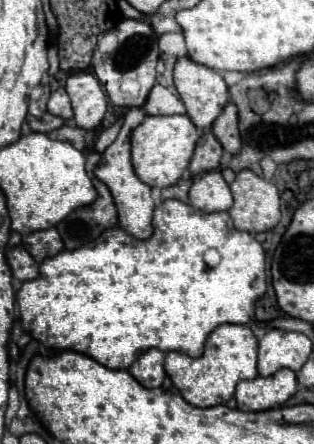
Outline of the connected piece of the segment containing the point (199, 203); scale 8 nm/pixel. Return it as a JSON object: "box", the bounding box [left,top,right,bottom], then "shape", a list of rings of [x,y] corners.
{"box":[188,170,232,212],"shape":[[[218,170],[196,176],[188,194],[190,204],[202,212],[220,212],[232,206],[230,188]]]}

